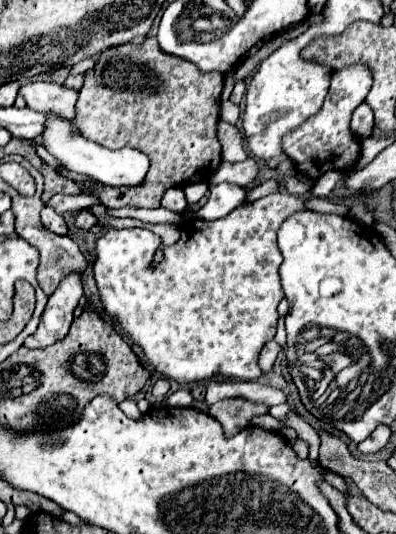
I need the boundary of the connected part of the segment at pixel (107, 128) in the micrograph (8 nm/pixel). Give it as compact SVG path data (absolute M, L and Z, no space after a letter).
M146 38L142 44L122 44L122 46L114 46L114 48L108 48L106 52L98 54L96 56L96 66L92 70L86 72L86 80L84 80L84 86L80 90L80 96L78 96L78 102L76 102L76 118L74 118L74 126L82 132L84 138L104 146L104 148L124 148L124 146L130 146L130 148L136 148L140 152L144 152L148 158L150 158L150 170L148 170L148 176L146 176L146 184L140 184L140 188L110 188L110 186L96 186L94 194L102 200L104 206L108 208L122 208L122 206L138 206L138 208L160 208L160 198L162 198L162 192L166 192L168 188L174 186L174 180L186 180L186 184L190 182L208 182L210 176L216 172L216 168L220 166L222 162L222 156L220 156L220 142L216 138L216 124L220 120L220 92L222 92L222 86L224 86L224 74L222 72L202 72L196 64L192 62L186 62L182 58L176 58L176 56L166 56L160 48L158 48L158 42L156 38Z

